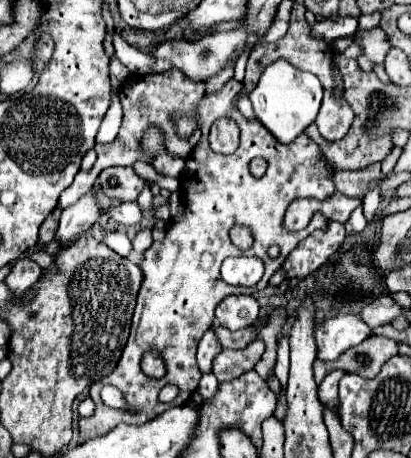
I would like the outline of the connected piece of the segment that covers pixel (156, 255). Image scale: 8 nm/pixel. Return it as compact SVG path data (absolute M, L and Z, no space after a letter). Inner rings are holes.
M229 80L219 92L215 94L205 94L199 104L193 108L193 114L174 112L171 114L175 122L179 138L187 140L193 134L195 128L203 132L201 140L193 146L185 160L185 172L179 176L179 192L183 196L183 214L179 218L169 220L169 226L165 230L165 240L163 242L153 242L143 252L143 282L141 290L137 296L137 306L133 314L133 326L131 326L131 336L127 340L127 346L123 350L123 356L117 364L117 368L105 376L103 380L95 382L91 386L91 398L95 402L95 414L91 418L81 418L79 420L79 430L81 430L81 440L87 438L97 438L101 436L95 432L95 428L83 428L83 420L119 420L125 424L145 424L165 412L167 408L173 406L183 406L191 400L193 392L197 390L201 372L197 368L195 360L195 350L201 340L201 336L211 328L215 320L215 308L217 304L229 296L229 294L255 294L257 290L263 290L269 286L269 278L273 276L275 270L281 268L285 262L287 254L297 248L301 240L305 240L311 232L323 230L329 224L329 218L325 218L321 212L317 212L309 226L299 232L287 232L281 226L283 212L295 198L317 198L317 200L327 200L329 196L335 194L335 184L333 184L333 174L335 168L325 160L321 154L321 148L307 136L301 134L297 140L291 144L281 144L275 136L269 134L269 130L259 122L259 120L247 120L235 106L233 100L237 92L243 88L241 82ZM219 116L231 116L235 118L239 130L241 130L241 146L235 154L223 156L215 154L209 148L207 136L209 128ZM261 156L267 160L267 174L263 178L253 178L247 172L247 164L255 158ZM235 224L245 224L253 230L255 234L255 244L251 250L241 252L235 248L229 240L229 228ZM271 244L277 244L281 248L281 254L277 260L271 260L267 256L267 248ZM227 256L255 256L263 260L265 274L259 284L245 288L245 286L229 286L221 280L219 268L221 262ZM147 350L159 350L165 364L167 364L167 374L159 380L151 380L141 372L141 356ZM105 384L117 386L127 402L137 408L135 414L113 410L103 404L99 392ZM165 384L175 384L179 388L179 394L175 402L171 404L161 404L157 400L159 390Z

